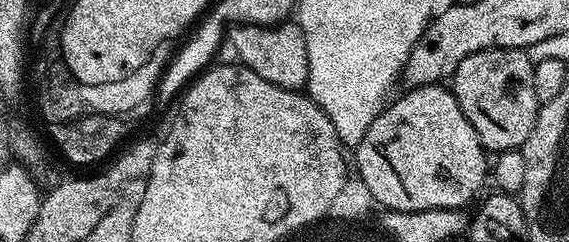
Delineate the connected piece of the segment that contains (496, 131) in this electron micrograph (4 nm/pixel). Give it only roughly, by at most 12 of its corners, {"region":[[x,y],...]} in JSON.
{"region":[[479,51],[450,80],[489,152],[523,148],[542,104],[528,52]]}

